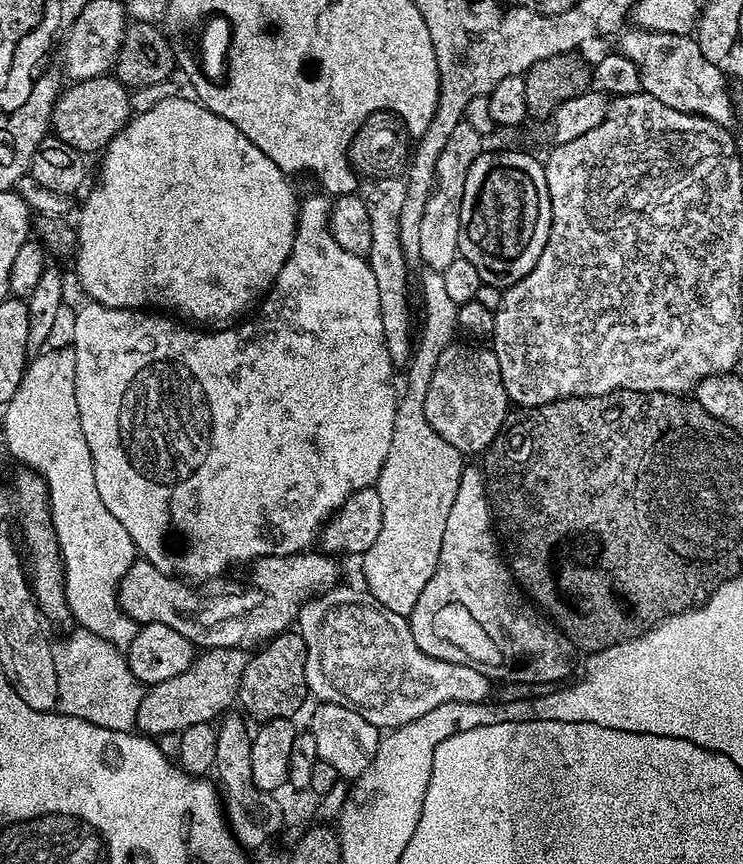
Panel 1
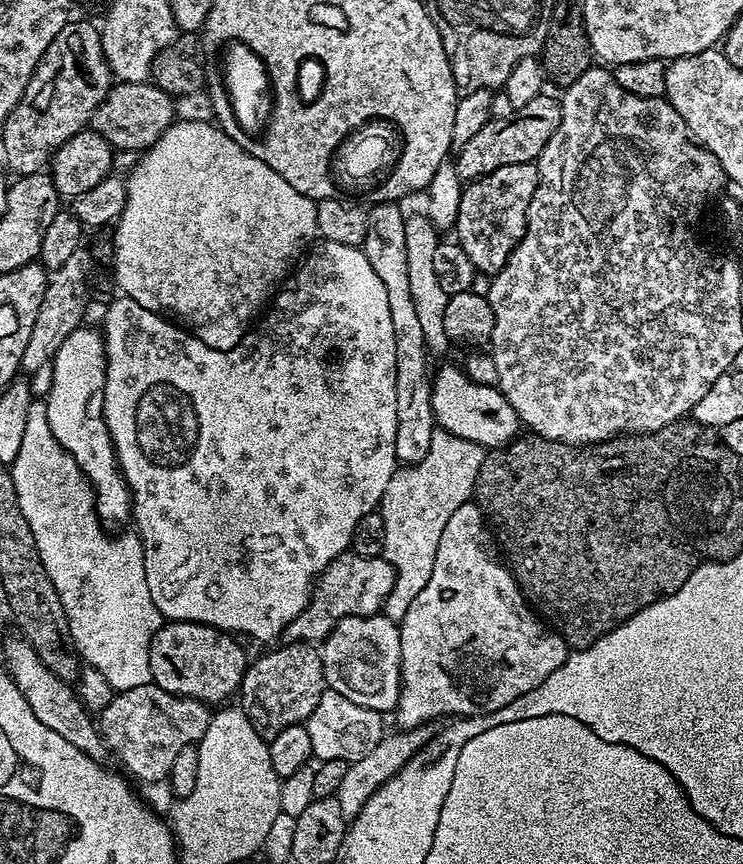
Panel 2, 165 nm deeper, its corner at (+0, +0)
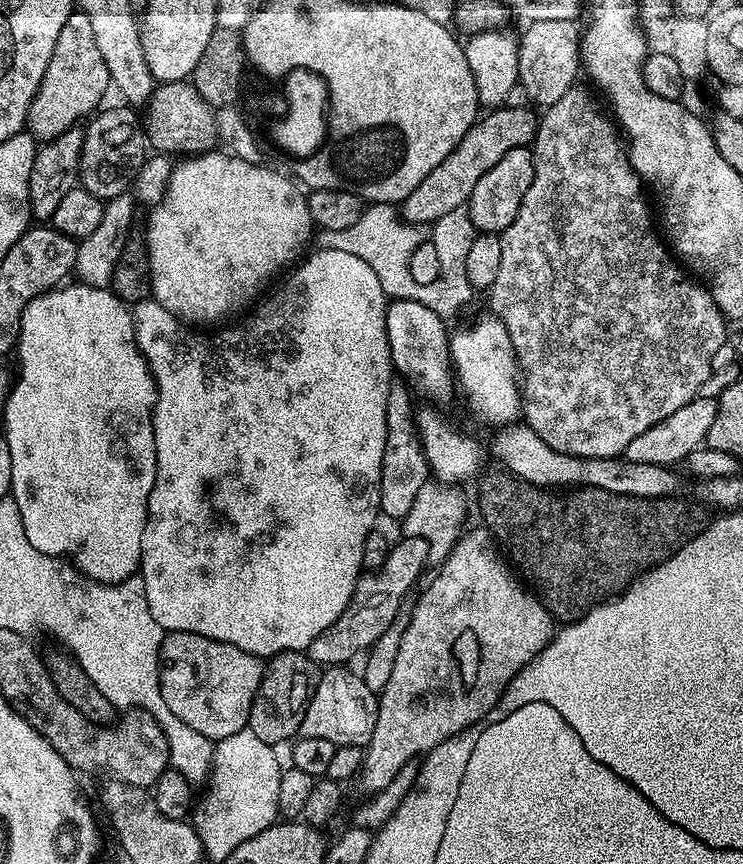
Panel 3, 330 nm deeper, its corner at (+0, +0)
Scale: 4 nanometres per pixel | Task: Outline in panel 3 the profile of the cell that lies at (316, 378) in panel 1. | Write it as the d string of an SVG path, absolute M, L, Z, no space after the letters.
M320 248L310 256L269 298L268 304L253 314L245 328L203 336L200 333L203 331L185 326L155 298L146 299L131 309L136 321L136 341L156 379L156 408L152 412L156 481L148 503L148 521L142 534L142 558L138 569L146 586L150 614L154 614L154 622L158 622L165 633L202 634L261 658L271 658L280 652L304 652L318 634L338 622L365 571L362 546L377 527L376 516L381 515L380 479L388 429L386 406L394 379L386 328L389 301L382 290L382 282L378 282L378 274L374 274L362 258L346 254L346 250L329 248Z

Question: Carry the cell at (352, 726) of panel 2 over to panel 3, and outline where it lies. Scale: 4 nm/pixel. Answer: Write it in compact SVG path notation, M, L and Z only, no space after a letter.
M332 666L321 671L320 681L312 695L306 718L302 718L300 736L326 738L338 746L363 749L370 742L376 725L377 693L366 686L363 675L351 672L348 666Z

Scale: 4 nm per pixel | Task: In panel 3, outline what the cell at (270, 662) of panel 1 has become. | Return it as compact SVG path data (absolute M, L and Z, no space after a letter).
M280 652L267 661L248 719L248 727L258 734L258 738L262 738L262 742L280 746L283 740L291 741L299 733L302 718L306 718L306 710L320 681L321 671L321 665L304 652Z

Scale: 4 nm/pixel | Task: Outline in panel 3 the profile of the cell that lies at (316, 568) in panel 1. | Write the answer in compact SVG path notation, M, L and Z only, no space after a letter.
M408 536L391 545L386 562L374 574L361 575L356 584L354 594L346 606L346 610L306 650L306 655L321 666L344 666L356 655L367 653L378 642L378 638L390 630L390 622L394 622L394 614L409 599L408 591L415 586L429 567L428 543L426 538Z

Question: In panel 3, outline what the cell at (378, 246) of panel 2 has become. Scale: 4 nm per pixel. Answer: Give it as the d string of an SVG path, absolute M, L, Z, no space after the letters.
M393 379L386 406L386 454L382 458L382 478L380 479L381 513L396 522L403 522L414 507L418 490L429 483L430 469L424 447L420 441L420 430L416 426L417 409L412 408L412 396L403 379Z

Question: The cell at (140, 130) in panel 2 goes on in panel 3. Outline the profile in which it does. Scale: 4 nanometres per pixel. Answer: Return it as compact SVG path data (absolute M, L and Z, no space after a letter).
M191 82L160 84L146 105L146 140L157 153L203 154L217 147L216 114Z

